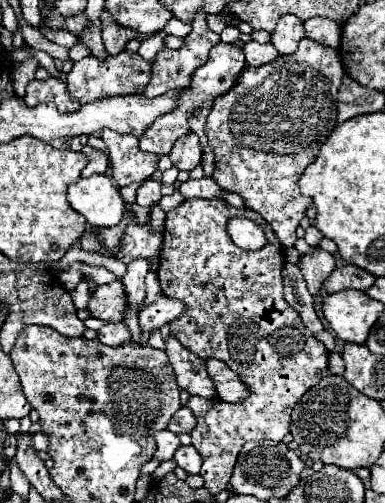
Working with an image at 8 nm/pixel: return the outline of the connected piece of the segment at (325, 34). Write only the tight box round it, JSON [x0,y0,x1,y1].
[303,18,341,48]

